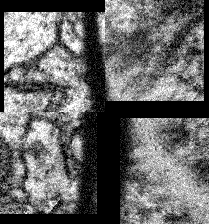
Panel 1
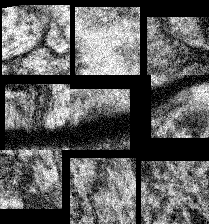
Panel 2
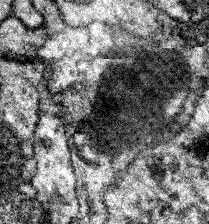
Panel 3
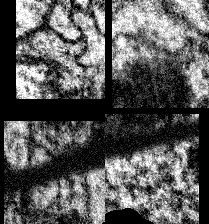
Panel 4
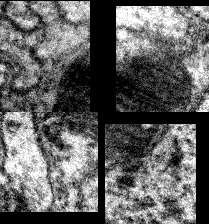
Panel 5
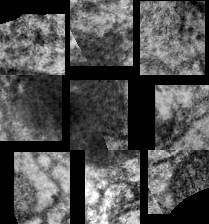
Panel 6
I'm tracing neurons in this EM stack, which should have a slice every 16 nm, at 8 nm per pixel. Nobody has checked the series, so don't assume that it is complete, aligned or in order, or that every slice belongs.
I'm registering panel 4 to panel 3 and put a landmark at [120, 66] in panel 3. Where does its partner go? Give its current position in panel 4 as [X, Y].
[116, 81]

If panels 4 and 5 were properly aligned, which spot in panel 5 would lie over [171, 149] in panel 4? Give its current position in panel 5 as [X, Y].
[179, 182]

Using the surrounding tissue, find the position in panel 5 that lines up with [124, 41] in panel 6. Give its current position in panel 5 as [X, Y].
[121, 173]

